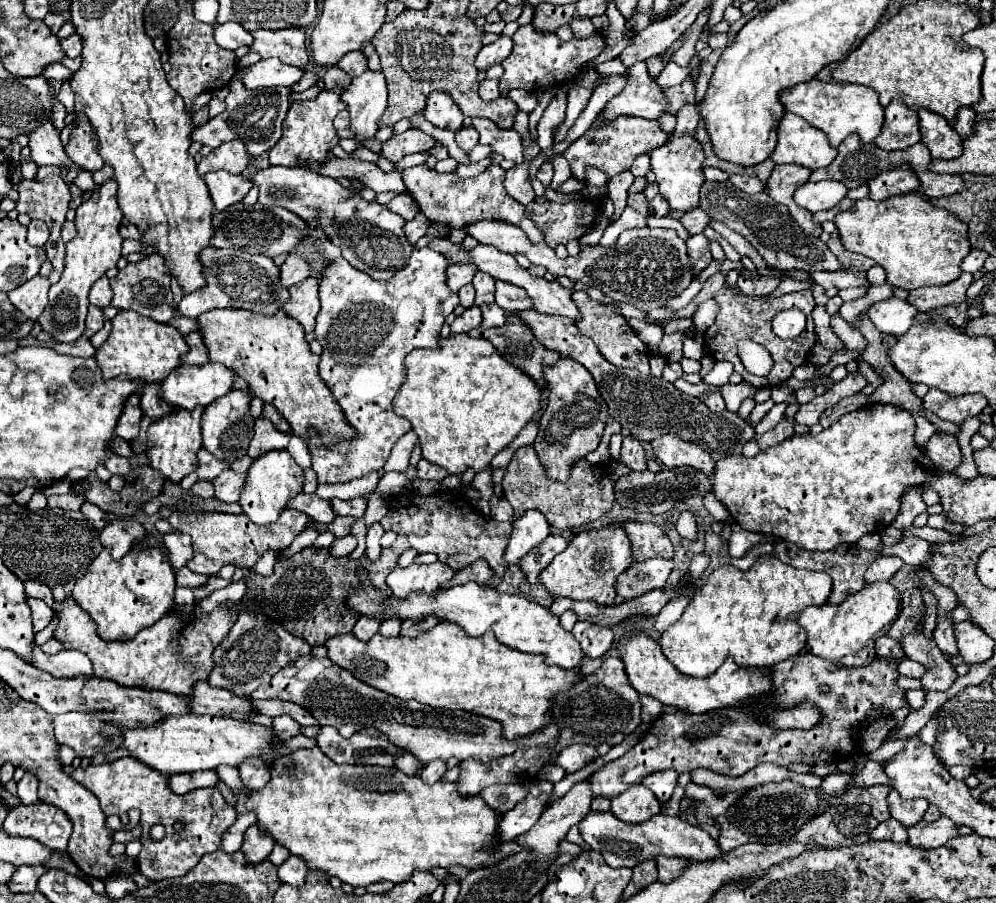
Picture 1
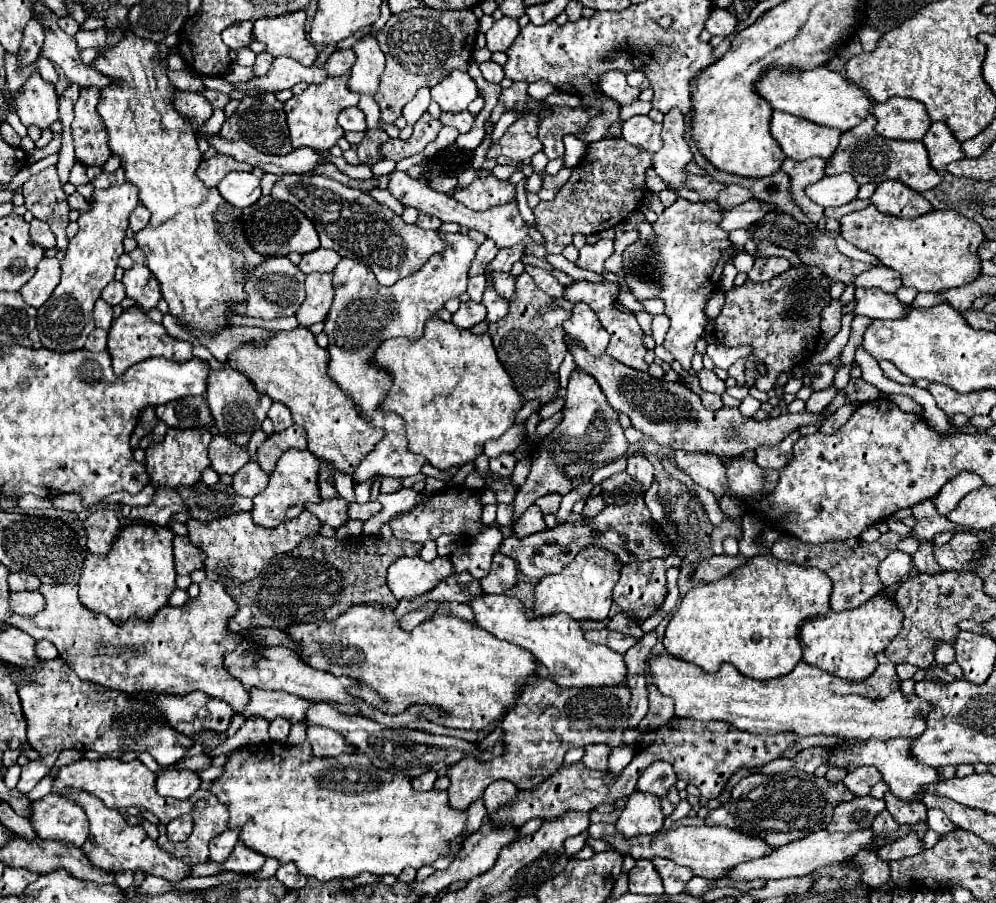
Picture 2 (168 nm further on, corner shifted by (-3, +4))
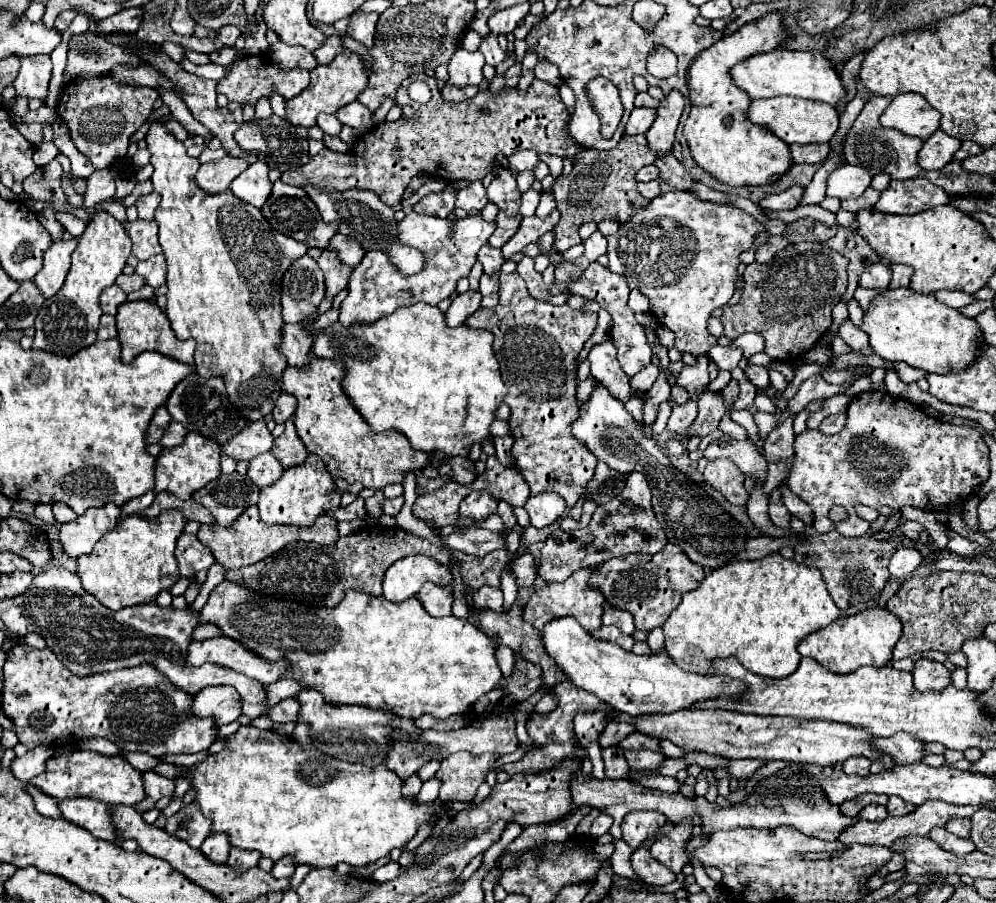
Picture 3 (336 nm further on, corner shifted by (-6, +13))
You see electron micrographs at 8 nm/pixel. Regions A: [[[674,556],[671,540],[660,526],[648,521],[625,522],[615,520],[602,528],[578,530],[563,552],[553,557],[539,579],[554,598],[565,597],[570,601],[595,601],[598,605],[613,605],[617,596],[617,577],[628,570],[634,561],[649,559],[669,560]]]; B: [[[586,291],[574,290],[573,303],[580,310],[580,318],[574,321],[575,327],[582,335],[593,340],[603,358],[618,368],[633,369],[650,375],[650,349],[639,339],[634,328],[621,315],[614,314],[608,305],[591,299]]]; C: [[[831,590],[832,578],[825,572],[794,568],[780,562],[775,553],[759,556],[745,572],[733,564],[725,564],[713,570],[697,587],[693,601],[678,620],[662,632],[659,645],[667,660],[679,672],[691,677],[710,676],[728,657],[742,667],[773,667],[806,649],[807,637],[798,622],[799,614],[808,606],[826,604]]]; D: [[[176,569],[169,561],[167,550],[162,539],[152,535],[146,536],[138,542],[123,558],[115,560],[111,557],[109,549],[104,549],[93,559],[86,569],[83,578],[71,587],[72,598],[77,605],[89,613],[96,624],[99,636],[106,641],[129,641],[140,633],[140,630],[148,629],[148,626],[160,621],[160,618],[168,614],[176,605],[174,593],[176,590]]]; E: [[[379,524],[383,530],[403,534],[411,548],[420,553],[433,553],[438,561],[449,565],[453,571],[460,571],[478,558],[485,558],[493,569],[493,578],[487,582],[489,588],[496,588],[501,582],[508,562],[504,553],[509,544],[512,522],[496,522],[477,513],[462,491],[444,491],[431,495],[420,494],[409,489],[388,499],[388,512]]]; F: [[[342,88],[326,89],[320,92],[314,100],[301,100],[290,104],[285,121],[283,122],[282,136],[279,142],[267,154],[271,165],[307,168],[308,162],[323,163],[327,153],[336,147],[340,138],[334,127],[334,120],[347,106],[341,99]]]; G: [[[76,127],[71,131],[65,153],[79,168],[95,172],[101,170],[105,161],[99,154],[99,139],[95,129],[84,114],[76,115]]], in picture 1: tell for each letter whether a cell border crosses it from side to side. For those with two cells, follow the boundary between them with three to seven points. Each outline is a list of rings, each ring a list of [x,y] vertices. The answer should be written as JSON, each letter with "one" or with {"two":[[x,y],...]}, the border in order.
{"A":{"two":[[625,522],[623,529],[631,545],[631,553],[634,560]]},"B":"one","C":"one","D":"one","E":"one","F":"one","G":"one"}

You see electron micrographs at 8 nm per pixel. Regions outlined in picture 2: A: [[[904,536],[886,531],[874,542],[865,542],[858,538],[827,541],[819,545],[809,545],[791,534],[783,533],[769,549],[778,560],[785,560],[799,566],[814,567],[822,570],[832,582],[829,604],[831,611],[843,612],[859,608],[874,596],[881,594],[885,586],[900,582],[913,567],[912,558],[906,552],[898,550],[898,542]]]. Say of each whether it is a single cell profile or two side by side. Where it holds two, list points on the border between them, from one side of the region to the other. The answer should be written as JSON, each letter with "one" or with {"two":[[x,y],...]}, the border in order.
{"A":{"two":[[896,549],[877,566],[877,576],[884,586]]}}

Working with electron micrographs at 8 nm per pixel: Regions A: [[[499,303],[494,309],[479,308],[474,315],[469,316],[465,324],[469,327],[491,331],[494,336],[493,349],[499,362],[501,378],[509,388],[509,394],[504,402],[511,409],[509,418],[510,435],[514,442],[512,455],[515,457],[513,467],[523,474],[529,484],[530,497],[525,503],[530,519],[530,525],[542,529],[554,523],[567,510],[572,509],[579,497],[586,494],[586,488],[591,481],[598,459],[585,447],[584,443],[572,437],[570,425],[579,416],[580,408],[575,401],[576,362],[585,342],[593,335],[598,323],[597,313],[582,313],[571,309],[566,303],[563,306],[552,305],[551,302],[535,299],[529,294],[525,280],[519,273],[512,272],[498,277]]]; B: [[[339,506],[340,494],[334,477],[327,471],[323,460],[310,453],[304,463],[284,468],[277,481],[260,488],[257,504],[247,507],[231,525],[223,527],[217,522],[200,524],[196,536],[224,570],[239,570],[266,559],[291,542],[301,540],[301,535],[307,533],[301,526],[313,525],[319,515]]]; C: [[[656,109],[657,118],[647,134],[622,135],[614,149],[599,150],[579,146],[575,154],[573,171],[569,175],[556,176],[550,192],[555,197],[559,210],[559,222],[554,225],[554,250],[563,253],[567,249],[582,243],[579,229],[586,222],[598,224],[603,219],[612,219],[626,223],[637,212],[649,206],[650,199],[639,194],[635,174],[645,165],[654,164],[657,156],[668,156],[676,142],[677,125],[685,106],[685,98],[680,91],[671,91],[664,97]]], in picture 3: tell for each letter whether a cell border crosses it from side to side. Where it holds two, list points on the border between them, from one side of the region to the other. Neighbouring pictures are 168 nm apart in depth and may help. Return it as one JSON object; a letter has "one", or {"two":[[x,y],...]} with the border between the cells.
{"A":{"two":[[531,496],[544,491],[555,492],[564,501],[567,509]]},"B":{"two":[[256,505],[259,517],[267,523],[296,524],[300,526]]},"C":{"two":[[646,134],[647,146],[656,156]]}}

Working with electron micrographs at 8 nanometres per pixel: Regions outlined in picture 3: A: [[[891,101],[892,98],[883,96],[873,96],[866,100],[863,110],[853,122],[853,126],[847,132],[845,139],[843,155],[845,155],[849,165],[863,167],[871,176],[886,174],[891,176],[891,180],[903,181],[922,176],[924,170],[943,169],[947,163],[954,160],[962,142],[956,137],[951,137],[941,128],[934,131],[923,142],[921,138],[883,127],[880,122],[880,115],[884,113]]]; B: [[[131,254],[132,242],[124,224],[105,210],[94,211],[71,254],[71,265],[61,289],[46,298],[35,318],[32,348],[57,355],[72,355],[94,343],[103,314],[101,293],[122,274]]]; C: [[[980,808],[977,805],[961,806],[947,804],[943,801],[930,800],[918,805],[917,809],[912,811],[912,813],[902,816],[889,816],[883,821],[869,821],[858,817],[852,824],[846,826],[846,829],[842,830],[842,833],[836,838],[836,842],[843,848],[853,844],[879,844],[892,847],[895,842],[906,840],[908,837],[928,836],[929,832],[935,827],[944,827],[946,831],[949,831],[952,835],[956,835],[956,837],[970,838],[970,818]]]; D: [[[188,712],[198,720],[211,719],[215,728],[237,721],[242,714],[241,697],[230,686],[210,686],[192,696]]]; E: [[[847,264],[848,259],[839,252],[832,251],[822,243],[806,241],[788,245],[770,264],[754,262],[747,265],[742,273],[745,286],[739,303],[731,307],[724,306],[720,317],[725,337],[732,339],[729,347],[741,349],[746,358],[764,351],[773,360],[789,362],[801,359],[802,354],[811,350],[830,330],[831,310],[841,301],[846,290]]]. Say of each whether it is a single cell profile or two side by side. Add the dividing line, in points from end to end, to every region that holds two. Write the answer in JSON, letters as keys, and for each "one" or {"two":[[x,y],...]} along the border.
{"A":{"two":[[924,142],[918,150],[917,156],[919,165],[924,169]]},"B":"one","C":{"two":[[969,818],[966,816],[953,816],[944,826]]},"D":"one","E":{"two":[[732,339],[743,332],[758,332],[764,339],[764,350]]}}

